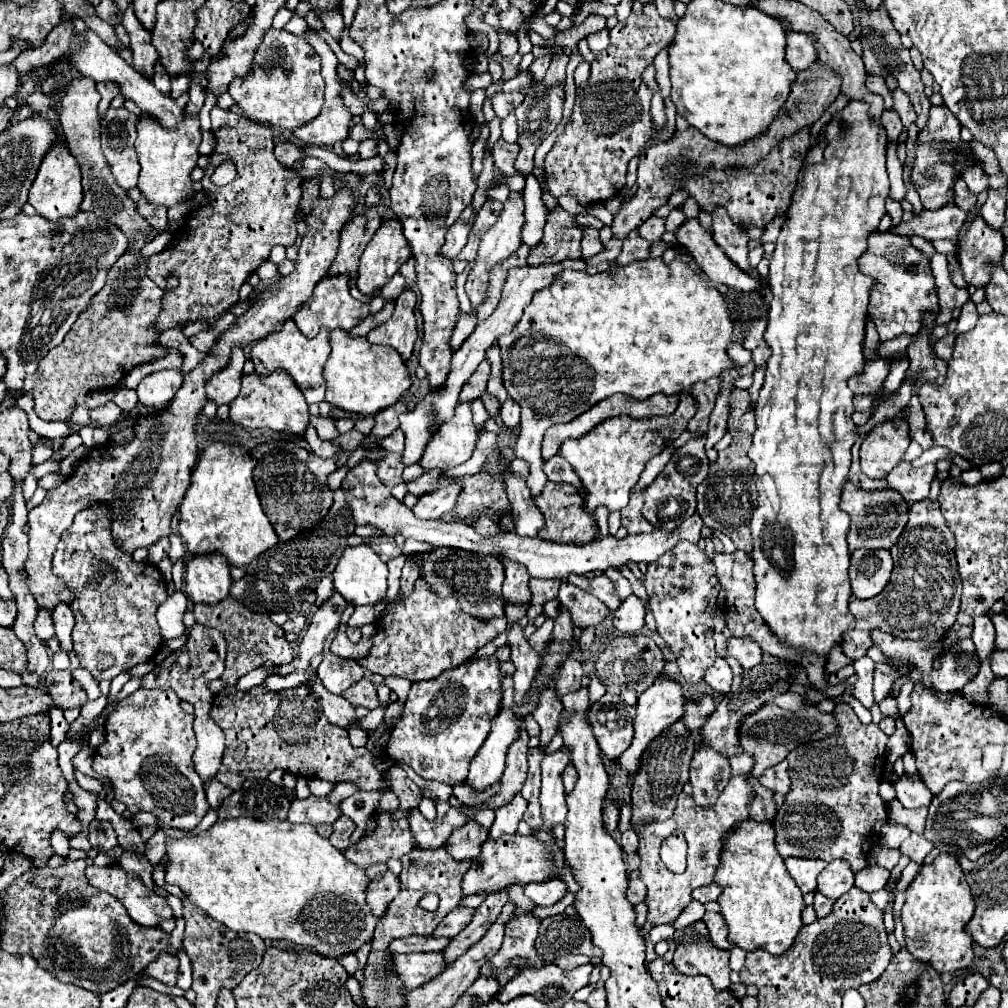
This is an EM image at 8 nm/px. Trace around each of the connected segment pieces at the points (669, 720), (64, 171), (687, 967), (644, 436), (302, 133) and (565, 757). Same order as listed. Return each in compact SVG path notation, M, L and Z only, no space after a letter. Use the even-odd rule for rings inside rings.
M658 676L656 682L638 696L638 704L636 704L638 714L634 718L634 740L632 740L630 748L618 758L618 764L622 770L626 770L630 774L636 772L636 762L638 762L640 754L644 752L644 746L648 746L648 742L652 742L652 738L656 738L656 734L660 734L666 726L674 724L678 718L684 716L684 704L686 704L686 698L684 698L682 686L664 676Z
M62 144L52 146L52 152L48 152L44 156L44 162L40 164L38 176L32 184L28 202L36 208L36 214L40 214L48 220L58 220L58 218L64 218L64 216L76 216L80 212L80 204L82 204L80 166L74 160L74 156Z
M694 922L674 936L678 936L678 946L674 950L674 966L688 974L704 974L712 980L716 990L730 988L730 966L728 966L728 952L718 950L712 940L706 936L706 924Z
M680 392L678 396L678 408L670 416L652 416L642 420L634 420L630 416L614 416L610 420L604 420L604 424L596 426L592 434L564 442L560 454L572 464L574 472L582 478L584 486L588 488L588 500L584 504L586 512L592 514L598 506L606 506L612 512L622 510L628 504L630 488L638 482L646 462L652 456L660 454L672 440L676 440L696 414L698 404L692 394Z
M312 30L308 34L308 42L312 44L312 48L318 52L318 56L322 58L322 76L324 76L324 82L326 82L326 92L324 92L324 110L320 112L318 118L314 118L312 122L308 122L308 126L300 126L300 130L294 130L294 136L304 142L304 144L316 144L316 146L330 146L330 144L336 144L336 142L342 142L348 138L348 132L352 128L352 114L350 110L342 104L342 98L340 98L340 92L342 92L342 84L340 84L340 78L336 74L336 66L338 66L338 58L336 54L332 52L332 48Z
M562 746L554 754L546 754L542 760L542 820L546 826L564 822L566 818L566 792L562 786L562 772L570 764L568 746Z

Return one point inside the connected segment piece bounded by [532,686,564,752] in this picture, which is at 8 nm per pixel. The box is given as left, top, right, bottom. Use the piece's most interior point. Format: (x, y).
(547, 714)

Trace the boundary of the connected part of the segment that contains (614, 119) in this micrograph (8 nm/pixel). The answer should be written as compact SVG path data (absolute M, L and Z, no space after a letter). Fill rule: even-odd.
M654 2L644 4L642 14L630 14L626 22L618 22L616 28L610 30L608 48L592 62L588 82L576 88L576 104L566 130L546 154L546 186L554 198L570 194L588 206L592 202L604 202L624 188L630 158L636 158L656 134L648 114L652 92L642 80L642 72L654 62L656 54L668 46L674 32L676 24L664 20L656 12ZM604 100L616 104L608 114L604 114L608 110Z

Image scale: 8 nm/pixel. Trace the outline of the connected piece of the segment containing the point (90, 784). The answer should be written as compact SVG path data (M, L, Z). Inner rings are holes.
M76 770L76 780L78 780L78 784L80 784L84 790L88 790L88 792L100 792L100 790L102 790L102 784L100 784L98 780L86 776L86 774L82 774L82 772L78 772L78 770Z

